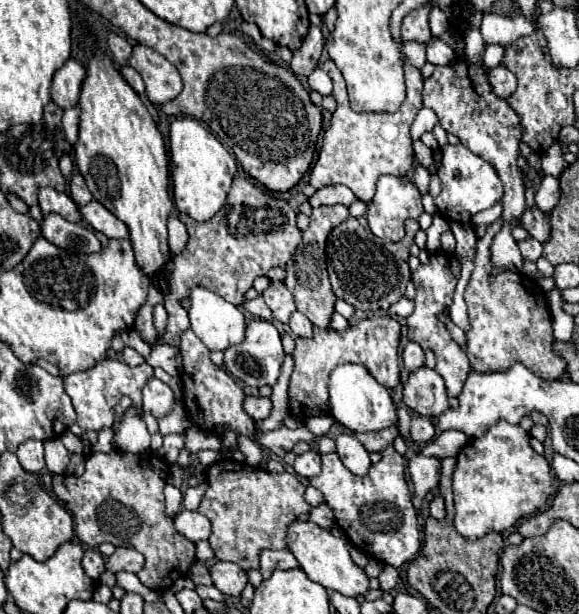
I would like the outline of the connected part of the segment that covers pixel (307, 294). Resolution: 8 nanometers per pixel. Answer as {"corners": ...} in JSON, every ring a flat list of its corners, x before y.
{"corners":[[333,205,333,207,317,207,311,213,311,225,309,229,303,233,303,241,297,247,297,251,293,253,293,257,287,263,287,277,285,277,285,285,287,289,293,293,295,297,295,305,297,309,309,317,309,321,317,327,327,329,329,327,329,317,333,313,333,303,335,303,335,295,331,291,329,285,329,275,327,275,327,267,325,267,325,241,327,235,333,227,337,227,339,223,343,223,349,217,349,207,345,205]]}

